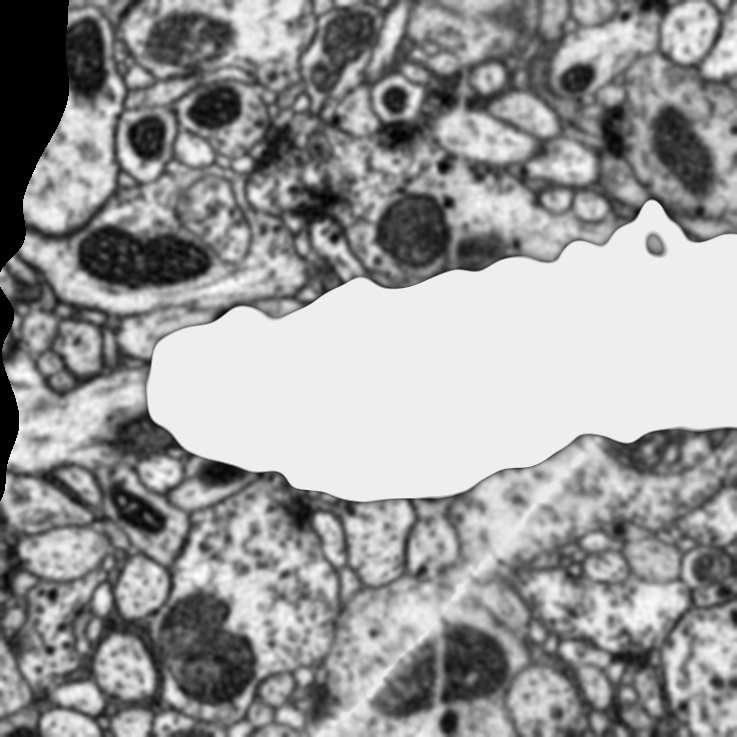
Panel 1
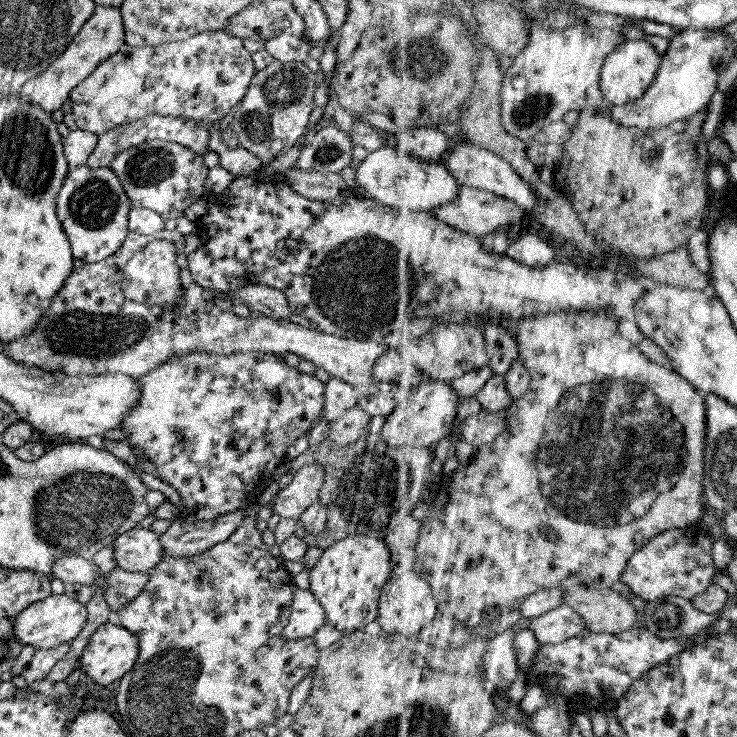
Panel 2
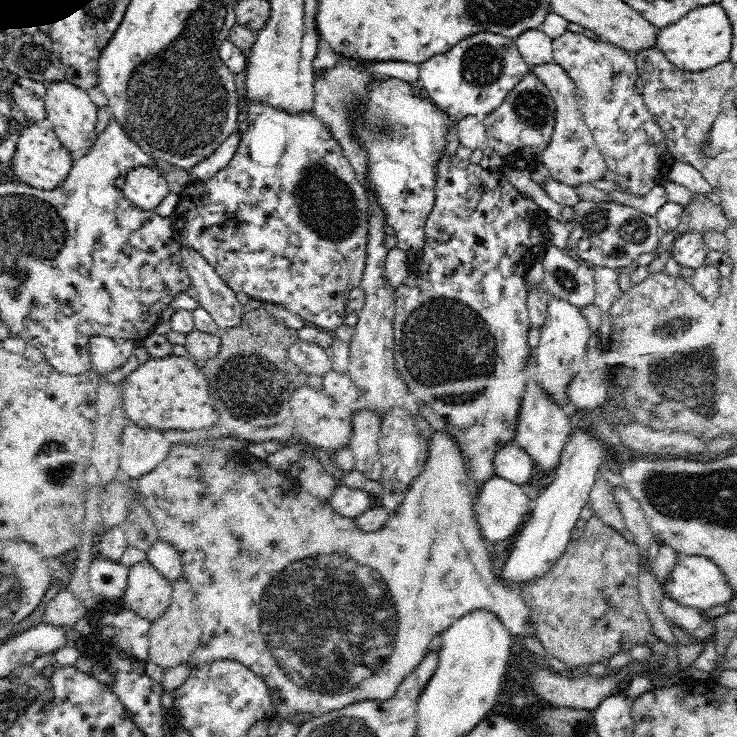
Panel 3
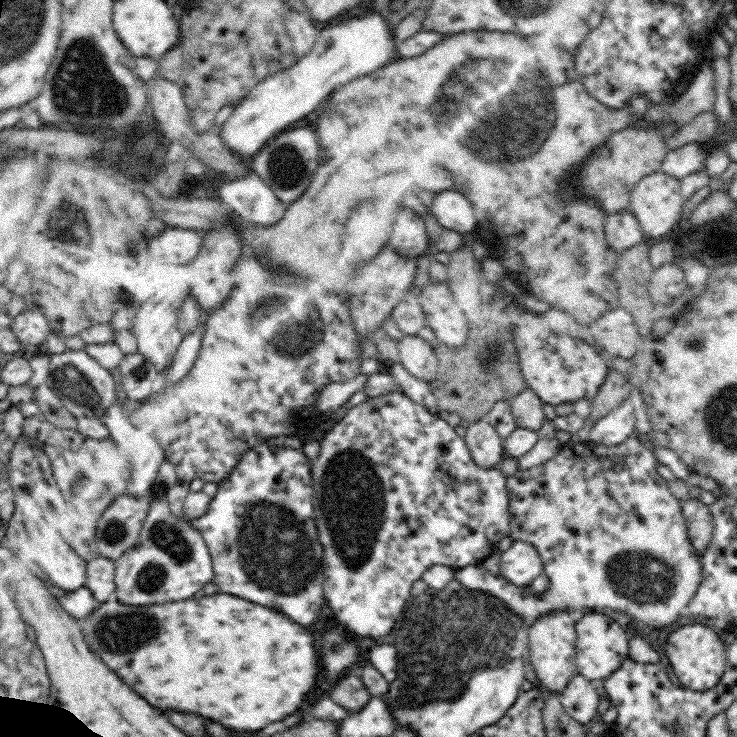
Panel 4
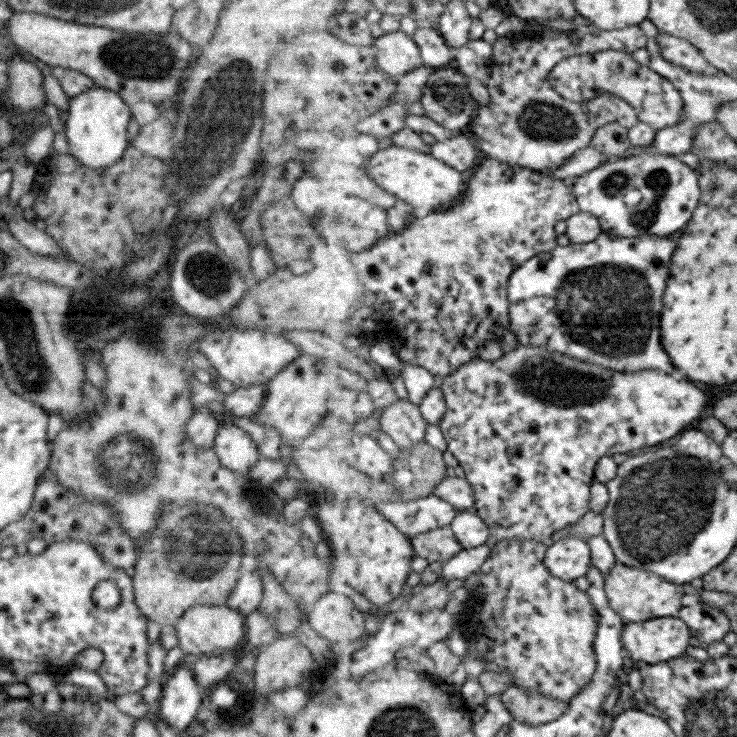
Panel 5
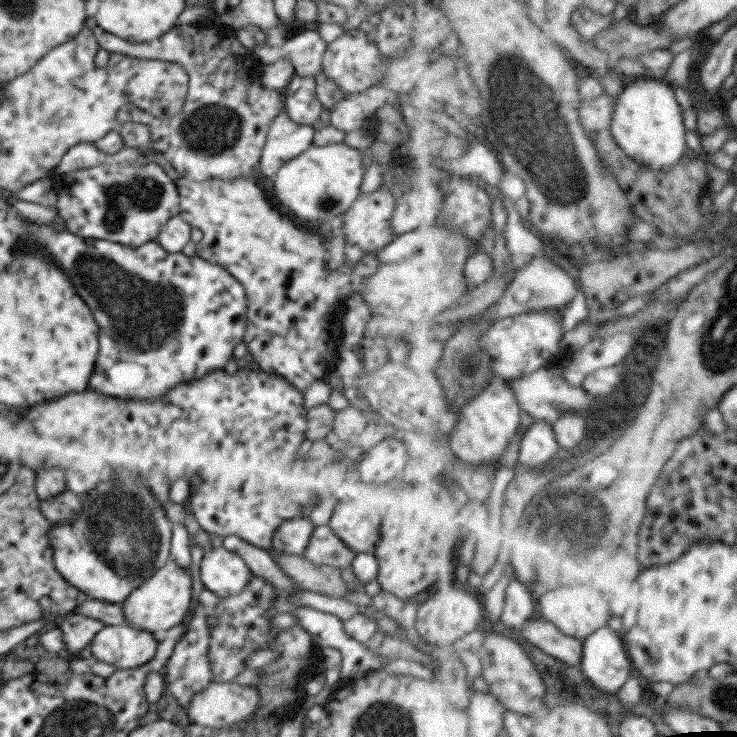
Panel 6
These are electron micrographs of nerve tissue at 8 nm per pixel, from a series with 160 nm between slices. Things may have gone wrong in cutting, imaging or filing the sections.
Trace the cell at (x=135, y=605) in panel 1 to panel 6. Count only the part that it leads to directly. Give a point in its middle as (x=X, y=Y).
(x=122, y=646)

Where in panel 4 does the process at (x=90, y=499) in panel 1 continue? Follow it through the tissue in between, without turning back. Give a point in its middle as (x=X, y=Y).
(x=609, y=533)

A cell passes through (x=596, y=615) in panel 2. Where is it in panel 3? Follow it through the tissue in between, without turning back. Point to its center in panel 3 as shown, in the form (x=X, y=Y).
(x=172, y=640)

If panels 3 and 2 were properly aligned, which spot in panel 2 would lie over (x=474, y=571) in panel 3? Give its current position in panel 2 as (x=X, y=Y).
(x=587, y=301)

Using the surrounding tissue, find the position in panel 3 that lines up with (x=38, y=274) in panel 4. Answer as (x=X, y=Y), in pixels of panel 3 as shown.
(x=691, y=311)

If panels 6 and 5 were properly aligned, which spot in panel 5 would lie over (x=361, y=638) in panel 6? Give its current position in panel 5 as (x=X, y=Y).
(x=427, y=639)

